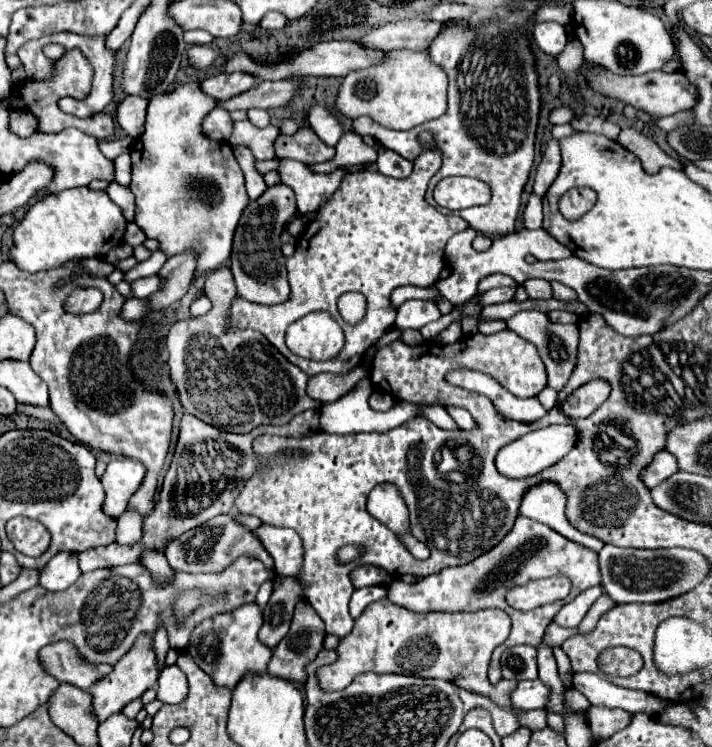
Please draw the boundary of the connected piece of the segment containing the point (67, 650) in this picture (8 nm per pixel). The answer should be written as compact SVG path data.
M55 642L39 652L39 662L51 676L59 682L73 684L77 688L87 690L95 680L101 680L111 672L107 664L91 664L83 660L79 650L71 642Z

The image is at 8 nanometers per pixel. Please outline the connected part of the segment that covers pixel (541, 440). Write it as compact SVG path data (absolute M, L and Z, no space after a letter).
M571 424L547 426L547 428L541 428L537 432L529 432L523 438L517 438L511 444L503 446L499 450L499 454L495 456L495 466L507 478L515 478L515 480L529 478L529 476L535 476L535 474L543 472L545 468L553 466L555 462L559 462L573 448L575 440L577 440L577 432L575 432L575 428L571 428Z

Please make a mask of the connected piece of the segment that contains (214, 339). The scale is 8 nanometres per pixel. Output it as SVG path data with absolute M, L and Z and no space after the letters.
M227 266L217 268L215 272L211 272L207 276L203 294L211 300L213 308L205 316L175 322L169 328L169 336L167 336L167 350L169 350L167 364L171 370L171 382L175 384L179 402L187 414L203 420L205 424L211 424L211 426L223 430L223 432L247 434L259 424L275 424L275 426L287 424L295 414L309 410L309 408L319 410L323 406L317 400L307 396L307 392L305 392L307 376L299 368L289 364L283 356L279 356L279 352L275 352L275 348L269 344L269 340L261 332L235 330L235 328L227 330L225 328L227 308L237 294L231 270Z

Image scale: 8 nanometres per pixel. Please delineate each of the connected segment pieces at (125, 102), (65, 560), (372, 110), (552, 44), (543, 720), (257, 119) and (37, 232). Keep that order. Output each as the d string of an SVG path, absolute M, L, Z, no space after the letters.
M125 96L115 110L115 118L119 126L131 136L139 138L143 134L143 124L145 124L145 110L147 110L147 100L141 100L139 96Z
M59 552L59 556L53 556L47 566L39 574L39 584L45 590L61 592L69 588L77 578L81 576L77 556L69 552Z
M395 50L395 56L379 68L349 72L335 98L335 112L345 118L369 116L373 122L391 130L411 130L427 120L439 118L447 108L447 76L431 64L429 52Z
M557 22L535 24L533 26L533 40L547 56L553 56L553 58L557 58L563 52L563 48L567 46L565 28Z
M538 709L531 711L515 711L519 724L536 731L547 726L547 711L546 709Z
M249 110L247 116L249 116L247 120L249 120L253 126L257 126L257 128L269 126L269 114L267 114L265 110Z
M87 186L63 190L35 202L23 220L15 226L11 260L23 272L41 272L63 268L67 262L83 258L105 258L107 252L123 242L125 218L105 192L93 192Z

